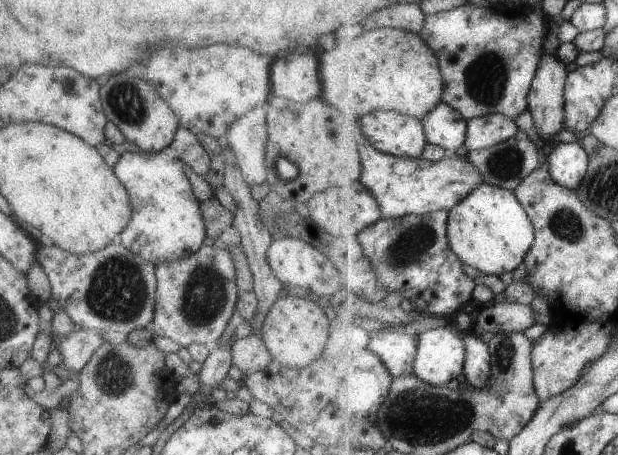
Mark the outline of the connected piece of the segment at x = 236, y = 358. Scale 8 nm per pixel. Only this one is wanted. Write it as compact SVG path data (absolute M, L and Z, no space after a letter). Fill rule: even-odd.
M249 332L247 336L235 340L229 348L232 365L238 367L245 377L265 369L273 360L260 334L255 332Z

